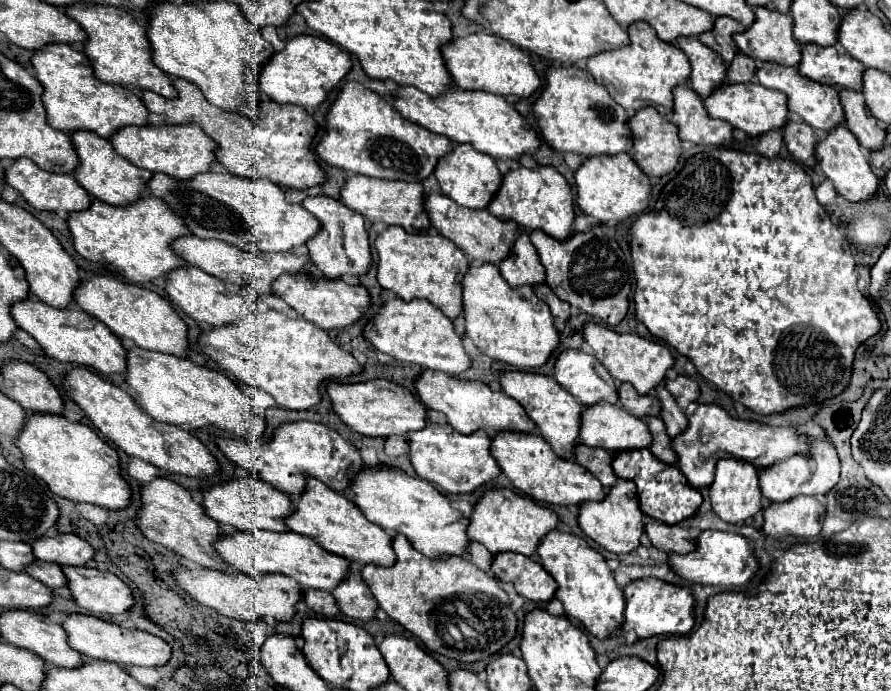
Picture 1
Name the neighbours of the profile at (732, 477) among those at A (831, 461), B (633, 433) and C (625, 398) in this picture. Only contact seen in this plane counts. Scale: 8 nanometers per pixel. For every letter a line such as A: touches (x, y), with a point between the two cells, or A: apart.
A: touches (758, 482)
B: apart
C: apart

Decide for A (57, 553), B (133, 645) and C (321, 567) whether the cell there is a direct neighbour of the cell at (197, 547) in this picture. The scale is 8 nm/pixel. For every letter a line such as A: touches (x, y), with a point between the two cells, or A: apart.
A: apart
B: apart
C: touches (217, 551)

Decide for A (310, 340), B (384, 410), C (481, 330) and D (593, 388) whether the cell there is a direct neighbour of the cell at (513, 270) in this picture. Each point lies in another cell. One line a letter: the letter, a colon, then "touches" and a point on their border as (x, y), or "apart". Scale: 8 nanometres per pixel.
A: apart
B: apart
C: touches (507, 280)
D: apart

